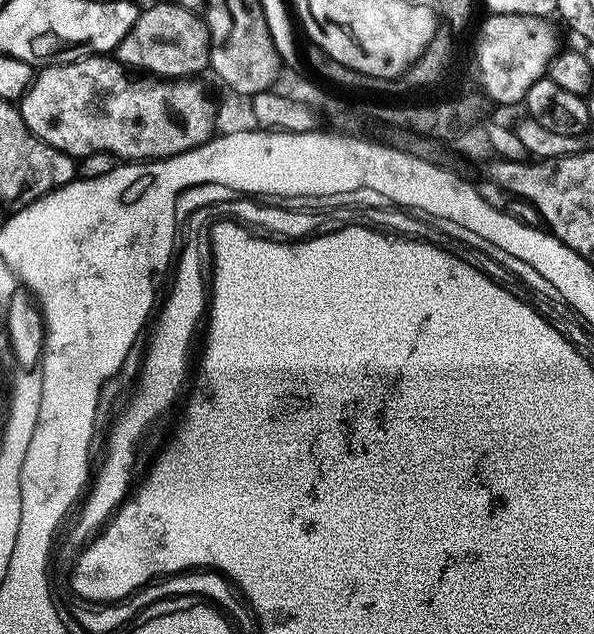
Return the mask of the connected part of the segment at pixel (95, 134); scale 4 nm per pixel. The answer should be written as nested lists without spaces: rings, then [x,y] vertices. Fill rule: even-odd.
[[[104,54],[41,67],[35,73],[32,87],[19,101],[20,117],[39,140],[45,140],[73,158],[95,152],[110,152],[124,162],[164,160],[167,156],[177,156],[212,139],[216,130],[215,105],[210,104],[201,86],[195,84],[195,79],[178,78],[159,82],[150,78],[135,80],[127,74],[132,75],[118,60]]]

